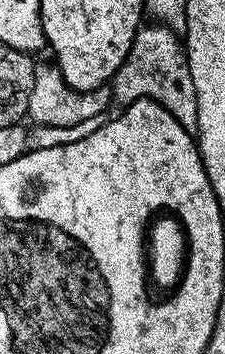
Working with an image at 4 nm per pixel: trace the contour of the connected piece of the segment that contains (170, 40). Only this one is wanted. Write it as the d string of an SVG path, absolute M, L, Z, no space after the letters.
M150 24L140 27L134 36L133 44L125 62L118 68L117 74L110 81L114 101L126 106L139 100L153 100L165 106L187 133L196 135L197 96L193 86L192 71L189 70L186 49L180 37L169 27L162 24Z

